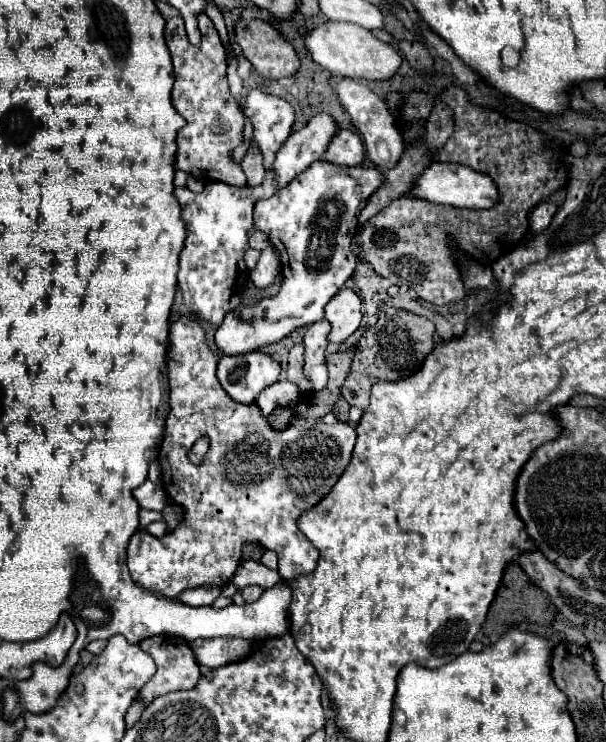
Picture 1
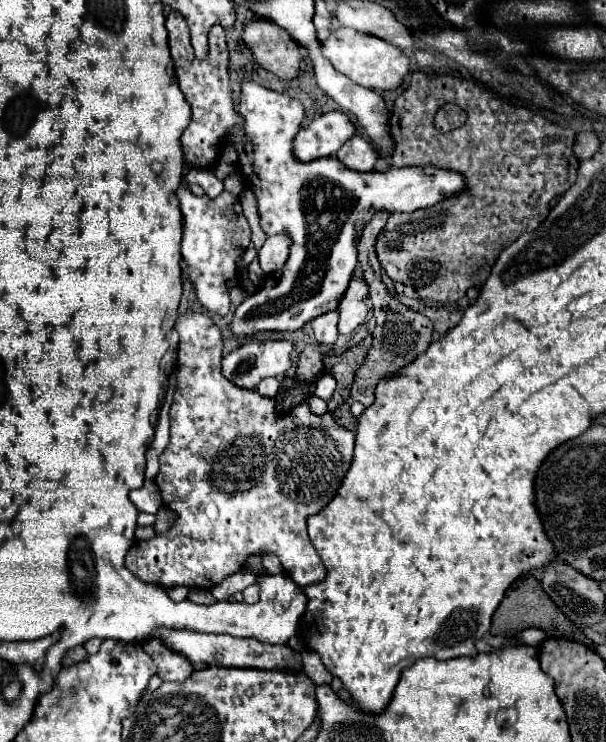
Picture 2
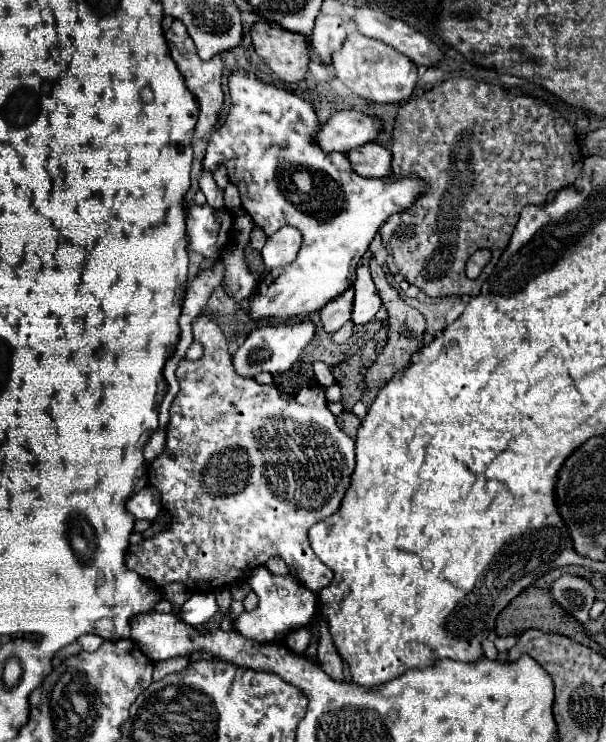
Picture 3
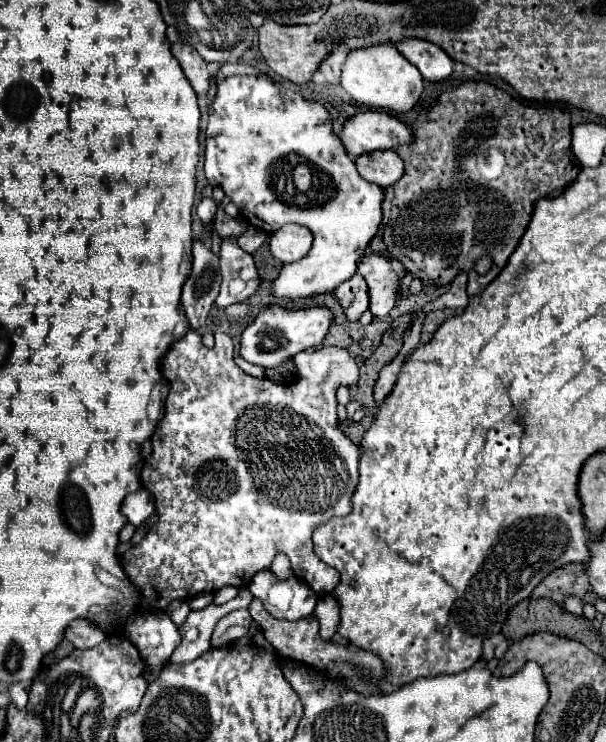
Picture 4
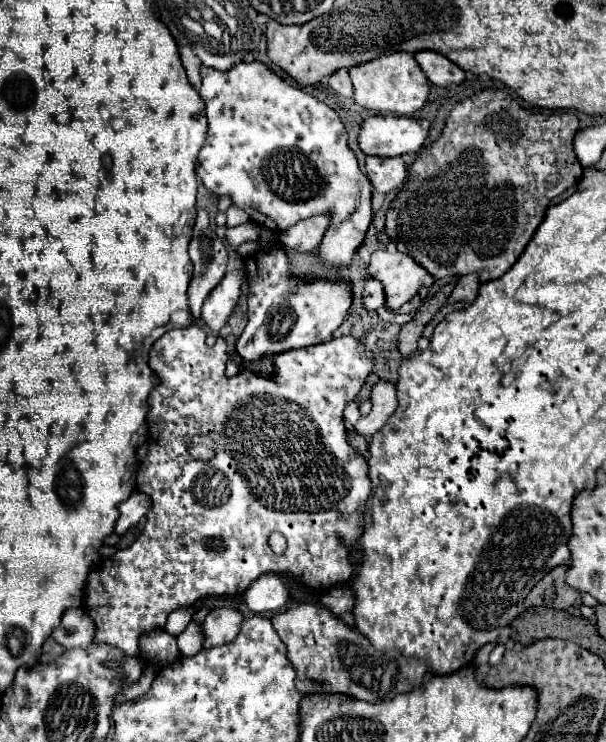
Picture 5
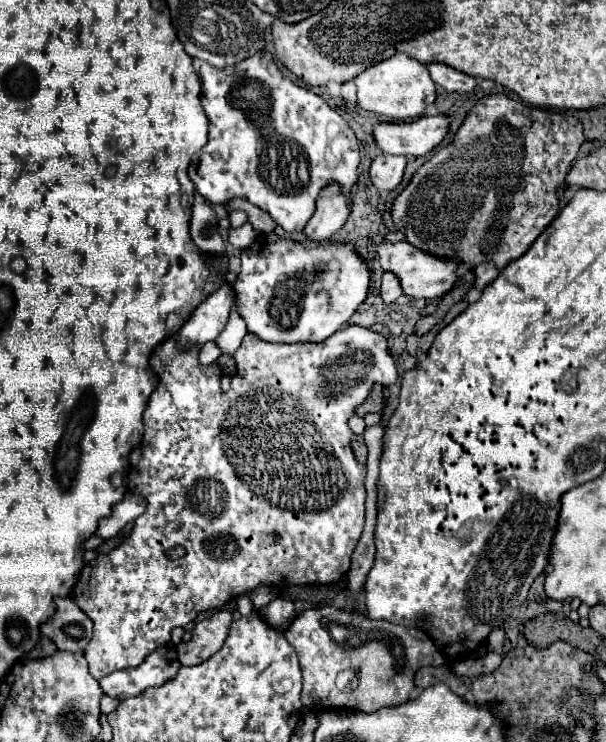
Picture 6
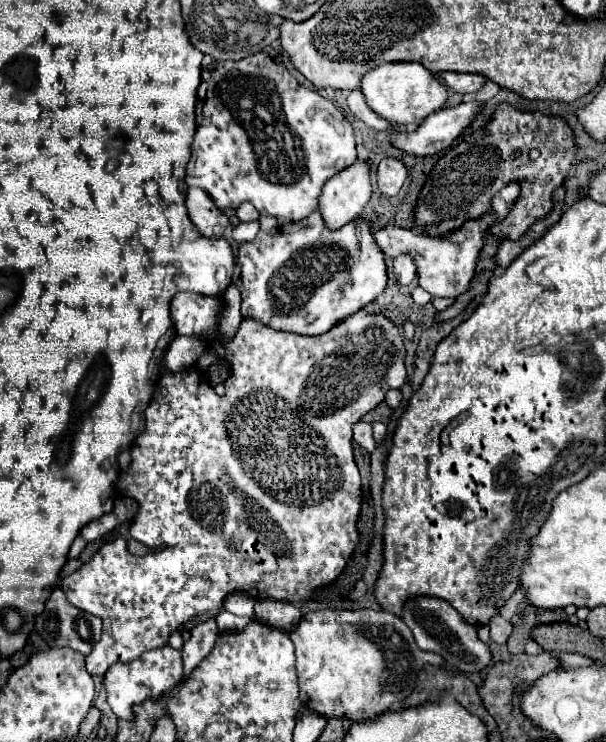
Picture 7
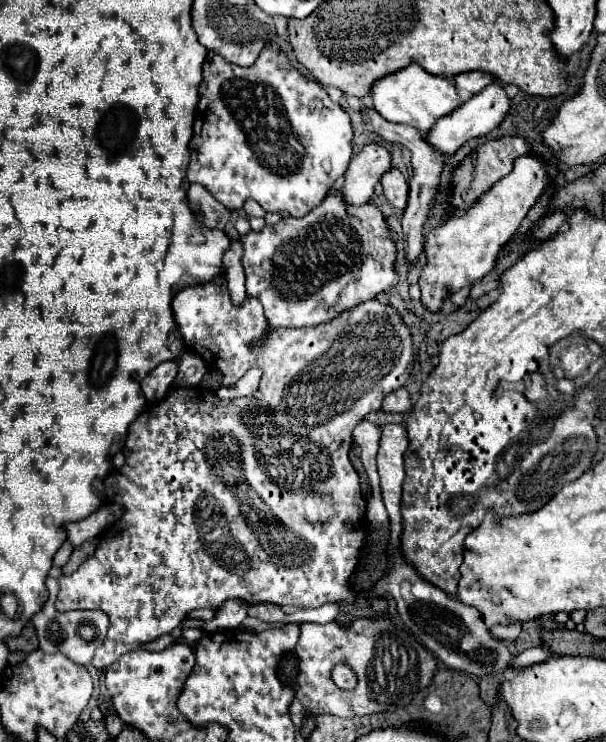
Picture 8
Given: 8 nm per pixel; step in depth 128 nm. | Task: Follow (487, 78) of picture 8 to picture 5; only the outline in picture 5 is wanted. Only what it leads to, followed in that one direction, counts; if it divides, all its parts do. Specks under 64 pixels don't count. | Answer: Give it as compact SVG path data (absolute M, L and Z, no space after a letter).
M420 50L414 54L418 66L426 74L426 78L436 86L448 86L448 84L460 84L464 80L464 72L446 56L434 50Z

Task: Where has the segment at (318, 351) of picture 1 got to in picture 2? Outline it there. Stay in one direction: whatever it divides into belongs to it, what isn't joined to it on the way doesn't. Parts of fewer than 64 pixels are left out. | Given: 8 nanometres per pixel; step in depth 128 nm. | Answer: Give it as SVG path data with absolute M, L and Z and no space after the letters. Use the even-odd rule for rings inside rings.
M332 310L332 312L322 314L316 320L312 320L316 342L320 342L320 344L334 344L336 338L338 338L336 324L338 324L338 310ZM322 374L320 380L318 380L318 396L322 400L330 400L334 388L336 388L336 380L332 376L328 376L328 374Z

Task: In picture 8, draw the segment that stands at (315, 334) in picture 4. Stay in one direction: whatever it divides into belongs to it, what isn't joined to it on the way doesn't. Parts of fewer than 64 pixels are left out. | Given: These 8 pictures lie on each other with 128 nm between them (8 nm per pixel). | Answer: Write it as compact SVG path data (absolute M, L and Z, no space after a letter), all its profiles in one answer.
M338 188L328 192L324 202L306 216L286 216L274 226L264 226L260 232L248 232L240 236L240 244L244 248L242 268L246 272L246 296L262 302L266 320L272 328L326 324L340 312L346 312L366 300L374 300L380 292L390 290L398 282L398 274L394 270L396 246L388 236L388 224L380 210L374 204L366 204L364 208L346 206Z

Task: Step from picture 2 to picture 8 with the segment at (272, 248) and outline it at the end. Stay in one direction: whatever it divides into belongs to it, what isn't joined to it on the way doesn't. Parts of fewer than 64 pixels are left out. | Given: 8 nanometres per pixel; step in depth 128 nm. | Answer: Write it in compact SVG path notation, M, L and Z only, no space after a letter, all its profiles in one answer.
M366 144L352 160L342 176L340 192L344 204L362 206L370 202L374 186L390 168L390 152L380 144Z

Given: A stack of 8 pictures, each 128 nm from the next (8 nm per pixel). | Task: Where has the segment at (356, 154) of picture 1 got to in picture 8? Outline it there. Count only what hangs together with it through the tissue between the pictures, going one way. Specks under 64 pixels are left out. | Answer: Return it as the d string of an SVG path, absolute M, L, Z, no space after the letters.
M390 168L388 172L384 172L380 182L384 188L384 196L390 200L390 204L404 210L406 200L408 200L408 182L402 176L402 172L398 168Z

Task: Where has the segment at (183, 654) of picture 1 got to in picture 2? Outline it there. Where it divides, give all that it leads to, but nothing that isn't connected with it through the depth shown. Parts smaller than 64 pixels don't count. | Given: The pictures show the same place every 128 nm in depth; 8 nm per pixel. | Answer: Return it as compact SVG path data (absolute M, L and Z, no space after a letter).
M146 638L146 640L142 640L142 648L146 648L146 652L150 652L152 660L156 662L158 676L164 682L178 682L178 684L182 684L182 680L188 680L190 674L194 672L192 664L182 654L170 650L160 638Z

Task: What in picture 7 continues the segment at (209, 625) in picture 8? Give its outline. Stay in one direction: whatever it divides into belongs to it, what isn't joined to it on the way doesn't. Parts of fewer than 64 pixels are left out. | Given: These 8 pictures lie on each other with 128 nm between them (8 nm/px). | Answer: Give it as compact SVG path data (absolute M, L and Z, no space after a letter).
M230 594L226 598L226 604L224 604L224 610L236 614L236 616L248 616L252 618L254 616L254 604L256 600L246 596L246 594Z

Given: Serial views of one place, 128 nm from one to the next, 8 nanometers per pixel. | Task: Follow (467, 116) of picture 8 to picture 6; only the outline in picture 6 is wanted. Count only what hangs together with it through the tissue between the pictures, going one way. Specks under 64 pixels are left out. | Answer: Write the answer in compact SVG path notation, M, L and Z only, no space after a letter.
M422 116L414 122L380 122L374 126L374 142L384 154L424 156L448 134L448 116Z

